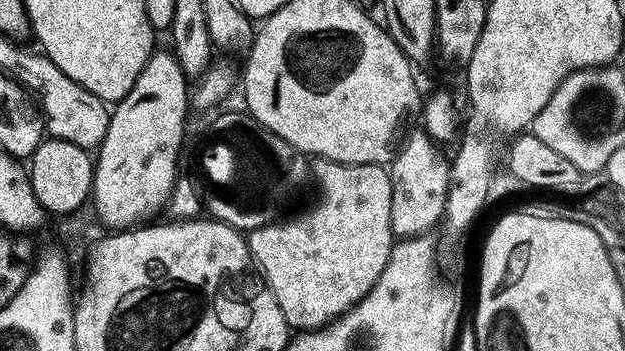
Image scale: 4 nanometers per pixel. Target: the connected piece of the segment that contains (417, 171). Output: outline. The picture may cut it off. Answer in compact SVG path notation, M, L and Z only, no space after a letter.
M418 129L404 136L387 170L391 181L391 225L397 237L413 237L428 232L442 222L445 202L449 196L450 160L438 142L424 129Z

